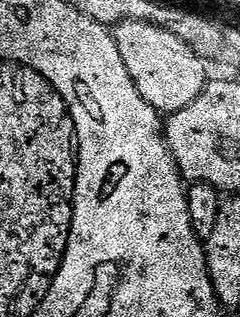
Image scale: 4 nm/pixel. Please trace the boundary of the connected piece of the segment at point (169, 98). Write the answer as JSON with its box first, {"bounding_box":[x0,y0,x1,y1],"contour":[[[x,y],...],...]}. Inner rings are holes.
{"bounding_box":[115,23,207,116],"contour":[[[122,23],[116,27],[115,37],[119,56],[123,56],[123,64],[127,64],[127,72],[131,72],[131,80],[135,80],[135,88],[139,88],[139,96],[143,96],[143,100],[147,100],[147,104],[151,104],[151,108],[155,108],[158,114],[162,116],[178,114],[180,111],[177,106],[187,110],[189,107],[185,102],[193,105],[189,98],[193,98],[193,94],[199,94],[197,90],[200,90],[203,95],[206,93],[207,86],[201,83],[201,70],[205,66],[197,66],[201,58],[188,44],[178,36],[173,36],[166,28],[147,23]]]}

